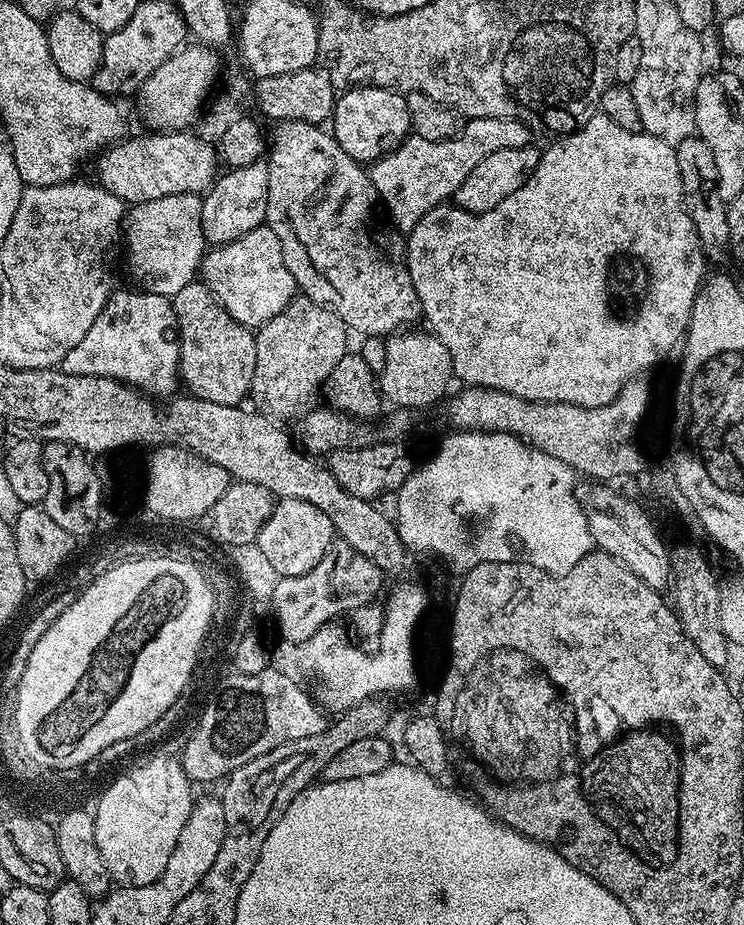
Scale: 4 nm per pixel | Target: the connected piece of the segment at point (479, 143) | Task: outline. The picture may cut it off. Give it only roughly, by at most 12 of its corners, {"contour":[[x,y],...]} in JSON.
{"contour":[[523,119],[412,134],[370,168],[400,234],[451,201],[494,150],[529,147]]}

